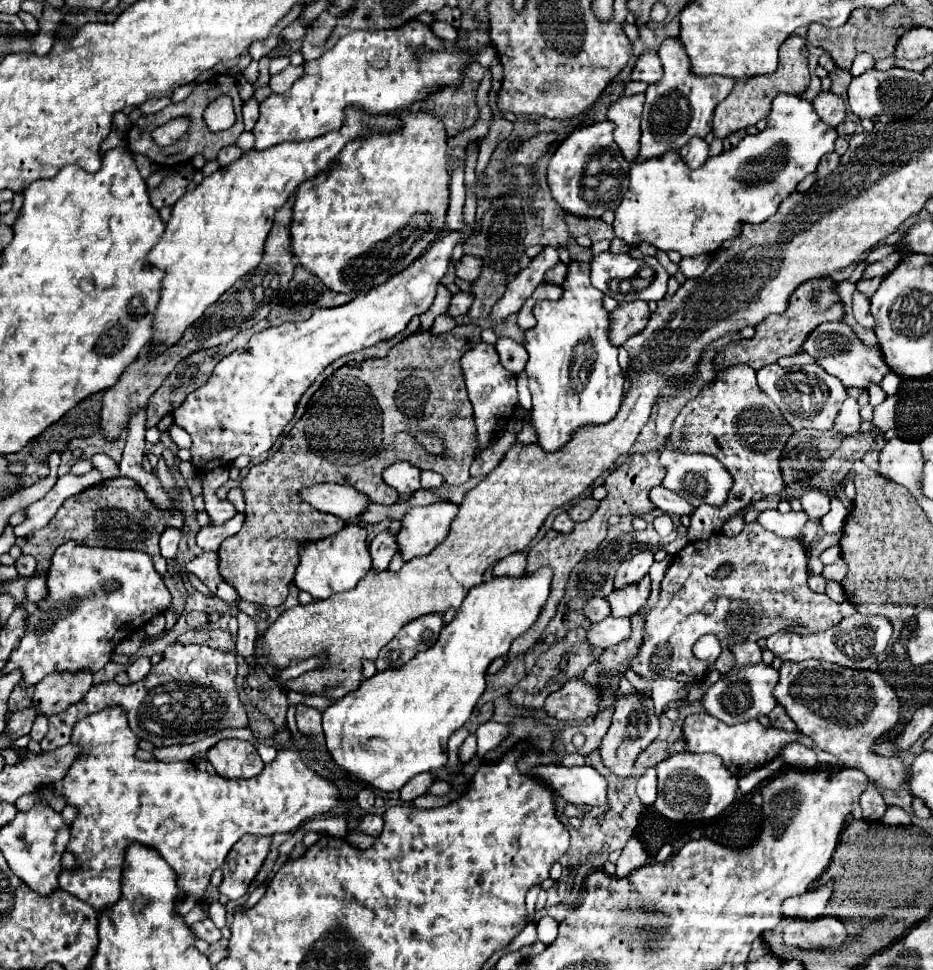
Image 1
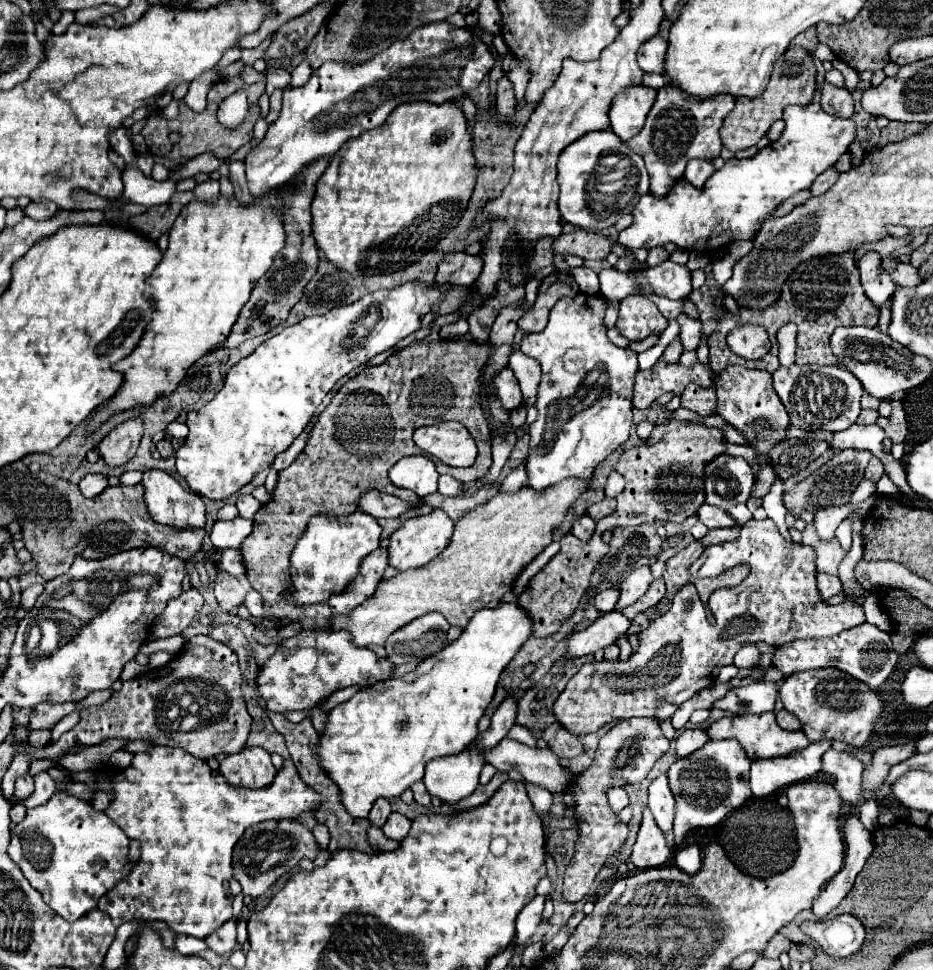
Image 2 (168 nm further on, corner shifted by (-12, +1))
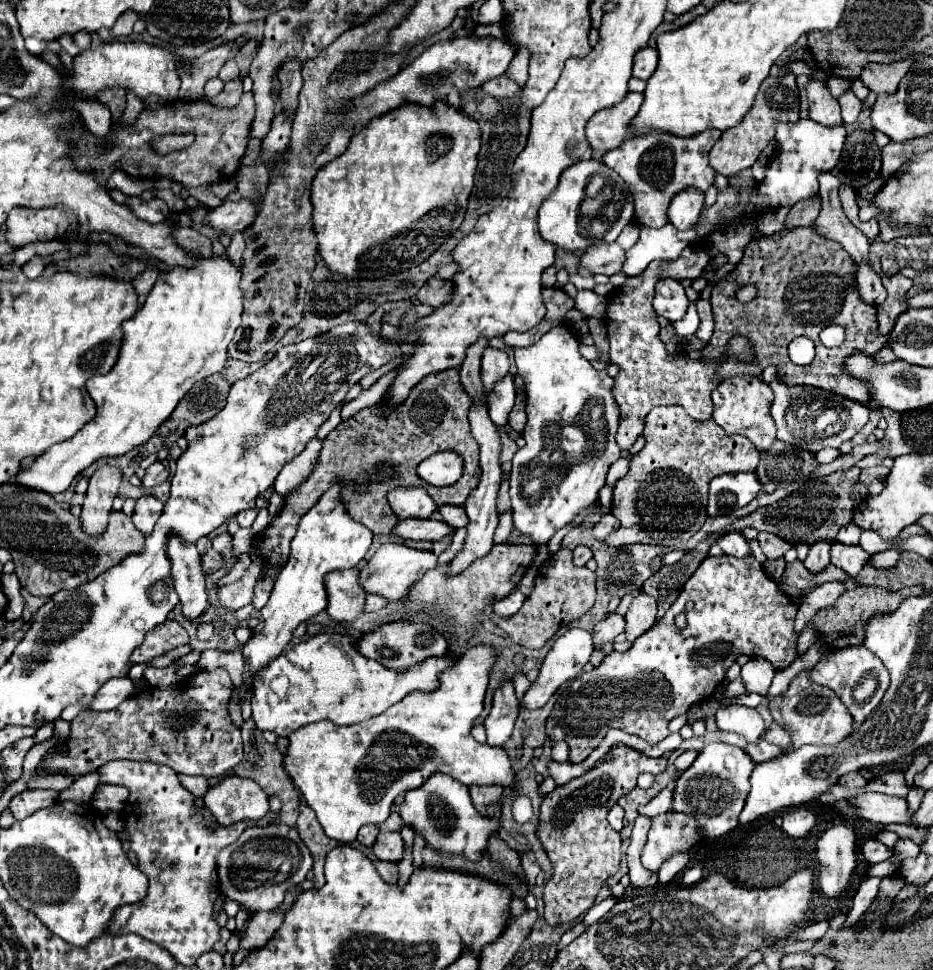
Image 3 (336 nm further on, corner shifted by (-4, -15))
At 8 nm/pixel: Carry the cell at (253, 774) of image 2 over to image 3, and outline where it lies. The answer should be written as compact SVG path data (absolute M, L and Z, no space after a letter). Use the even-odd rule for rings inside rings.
M228 776L212 786L204 796L204 806L218 824L236 824L242 820L260 820L268 814L268 796L264 790L240 776Z

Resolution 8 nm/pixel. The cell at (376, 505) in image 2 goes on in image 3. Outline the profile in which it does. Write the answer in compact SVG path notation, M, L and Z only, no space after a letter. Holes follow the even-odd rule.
M408 518L408 520L398 520L392 534L408 538L408 540L436 542L436 540L442 540L442 538L454 534L454 532L456 532L454 526L450 526L446 522L440 522L440 520L432 520L432 518L414 520L414 518Z

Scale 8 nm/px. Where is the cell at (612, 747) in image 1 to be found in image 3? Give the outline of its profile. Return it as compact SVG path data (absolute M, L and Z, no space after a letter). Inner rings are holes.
M618 746L618 748L612 748L608 752L608 756L604 760L600 760L590 772L586 772L584 776L580 776L576 780L570 780L564 786L556 786L544 798L544 802L540 806L536 836L542 842L542 850L546 852L548 860L552 862L552 876L544 888L544 920L548 924L554 926L554 924L574 922L578 916L586 914L592 908L604 882L620 870L620 858L622 858L620 834L610 828L610 824L606 822L606 814L610 812L610 808L616 804L616 800L622 794L636 788L636 778L640 772L660 774L666 770L666 764L668 764L666 758L648 758L644 754L638 754L632 748Z

